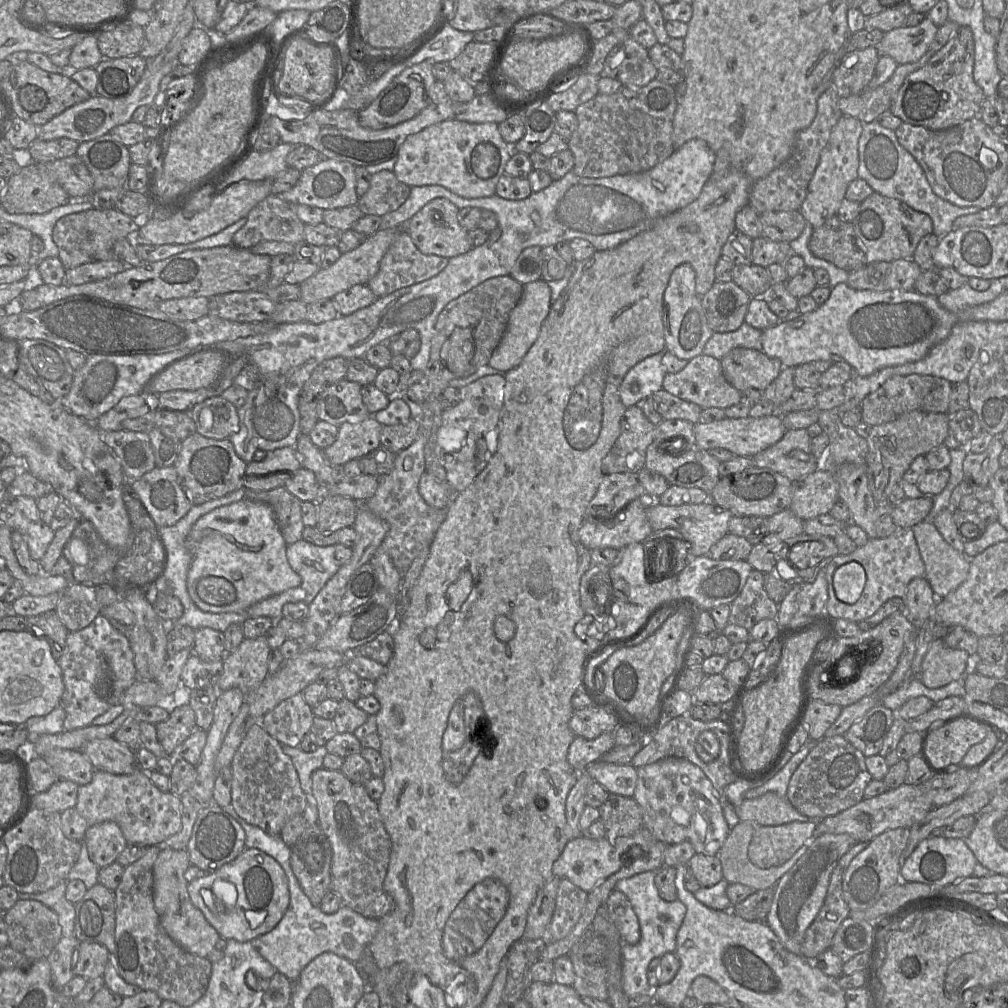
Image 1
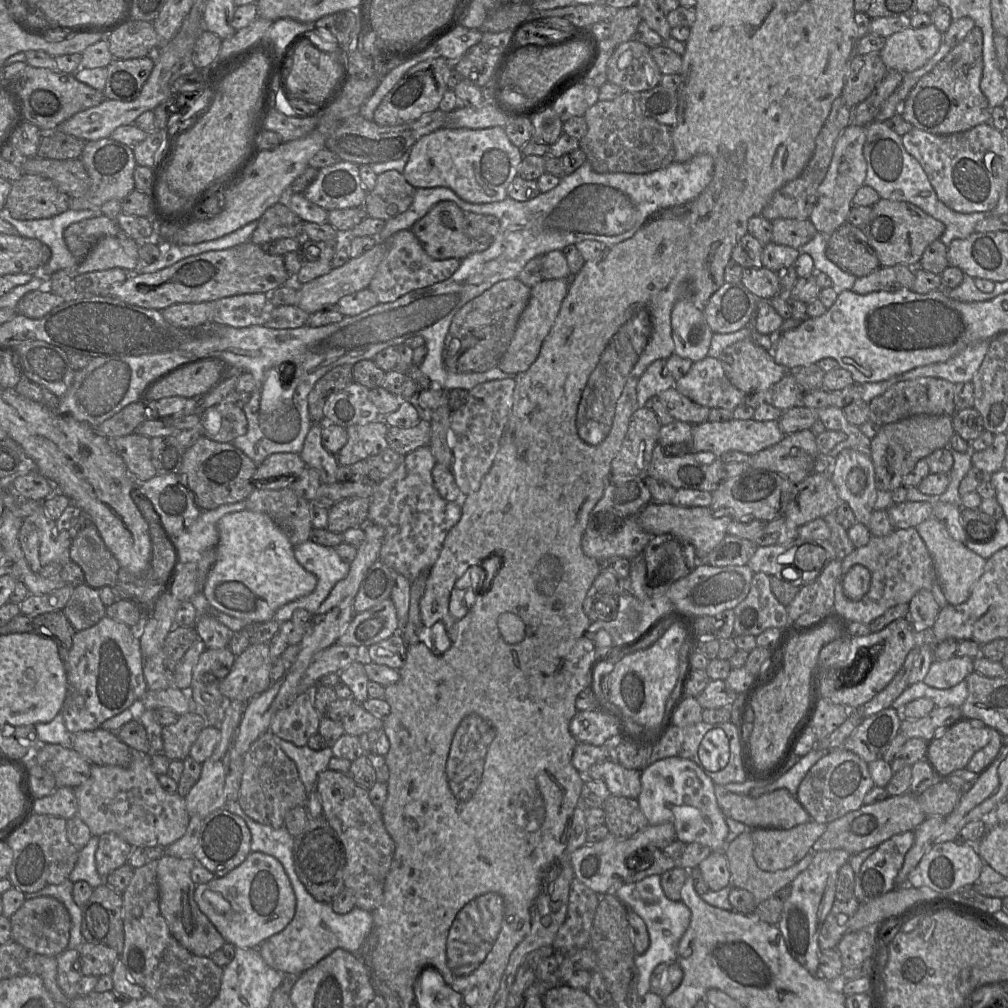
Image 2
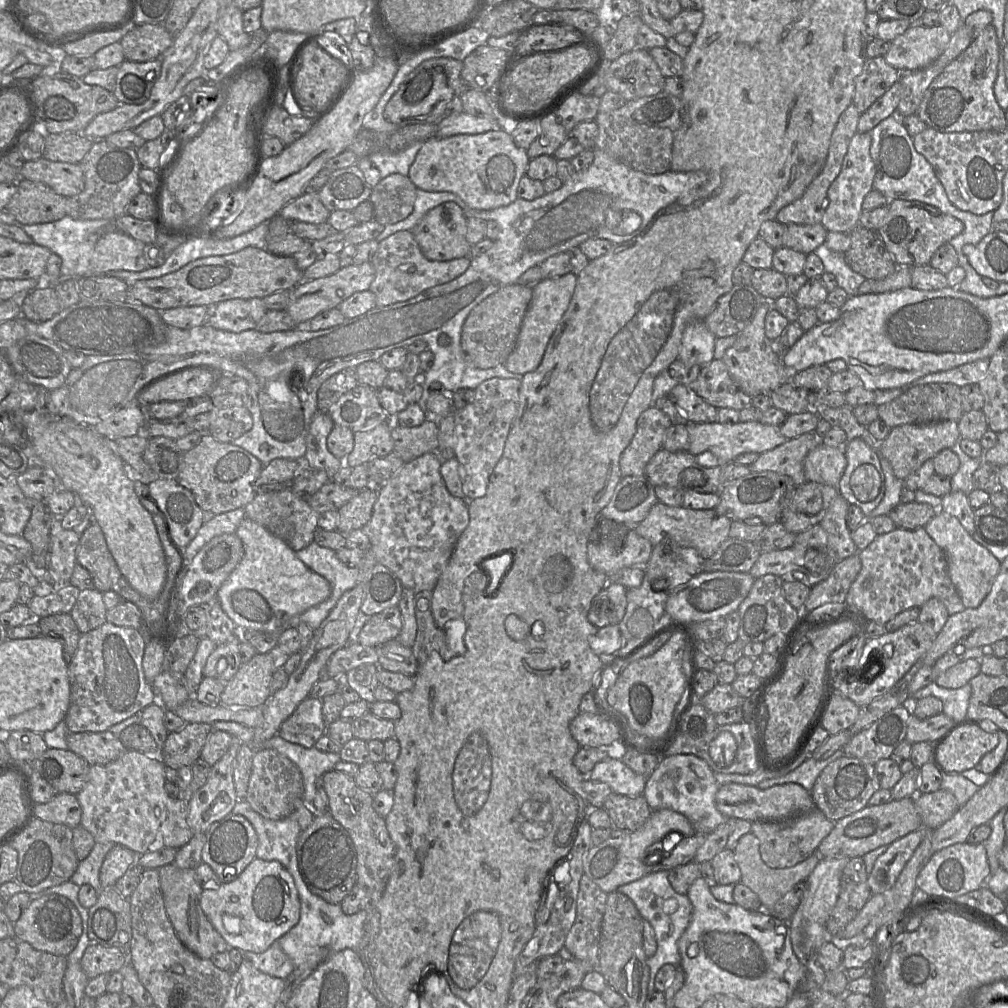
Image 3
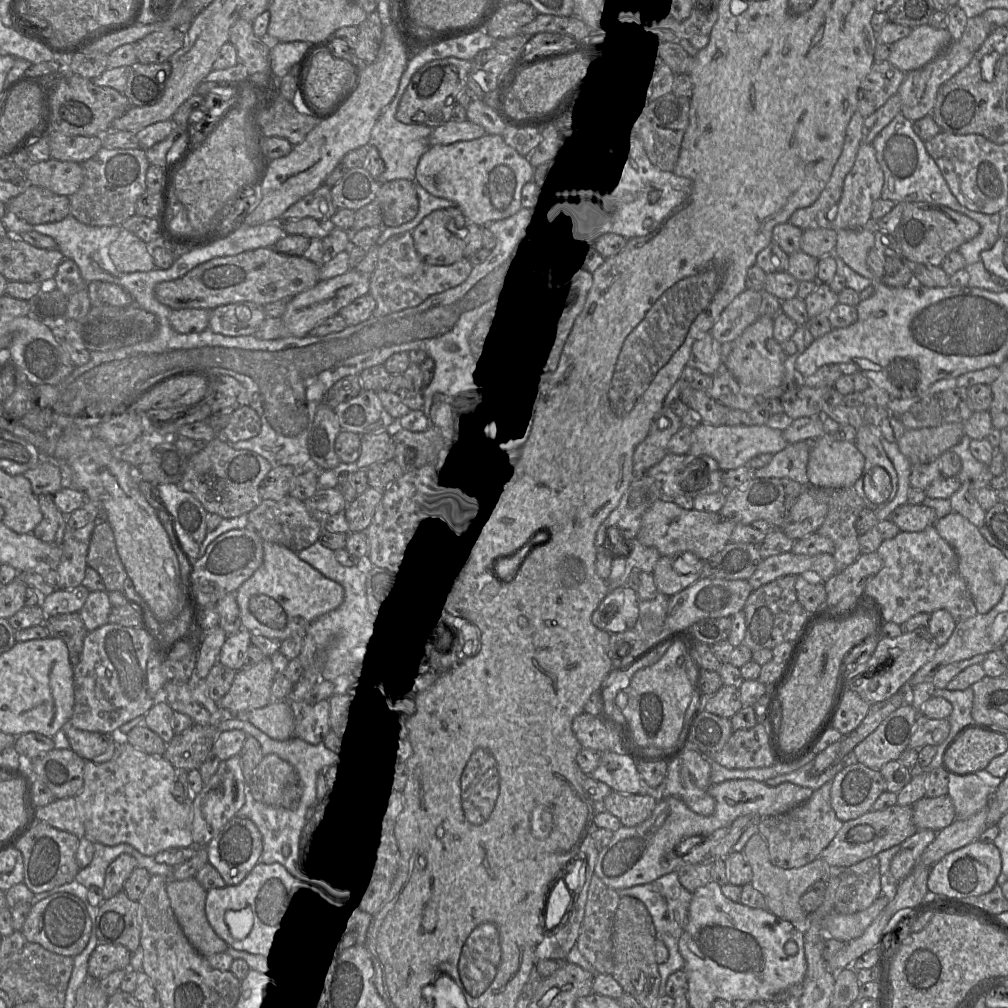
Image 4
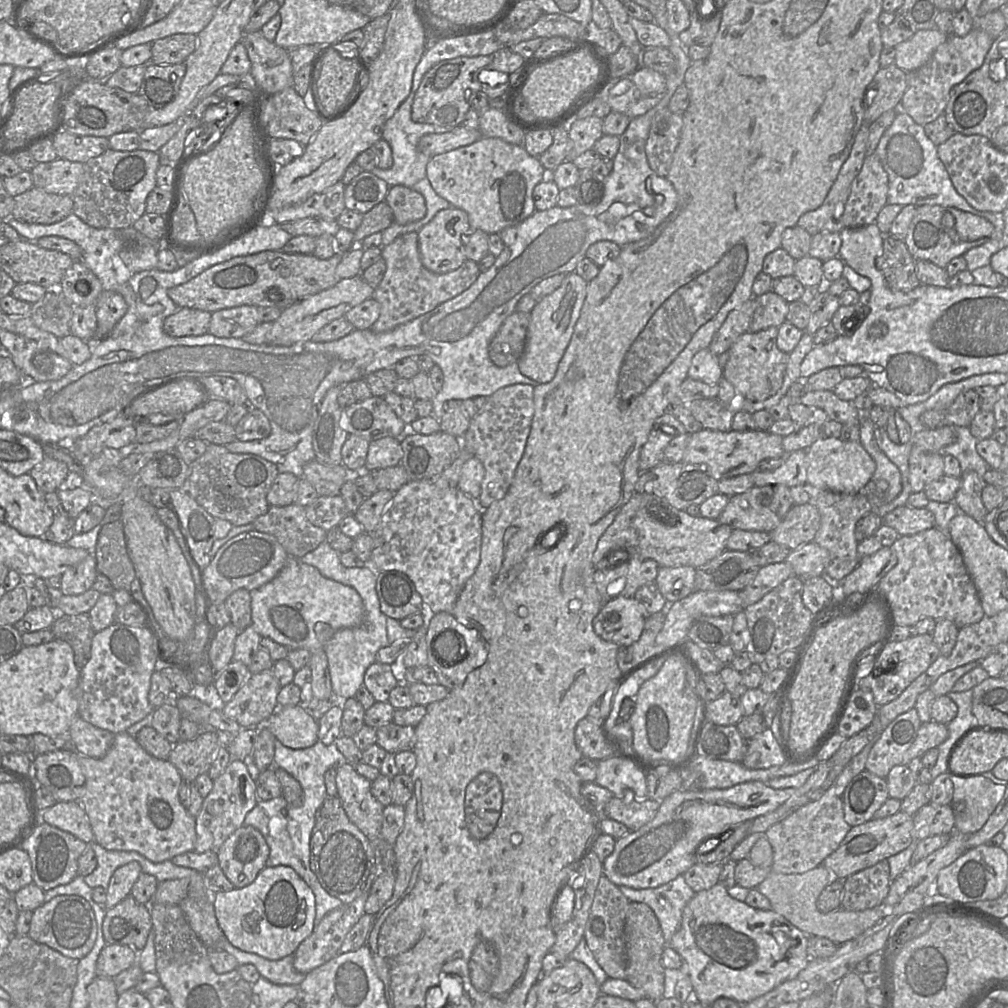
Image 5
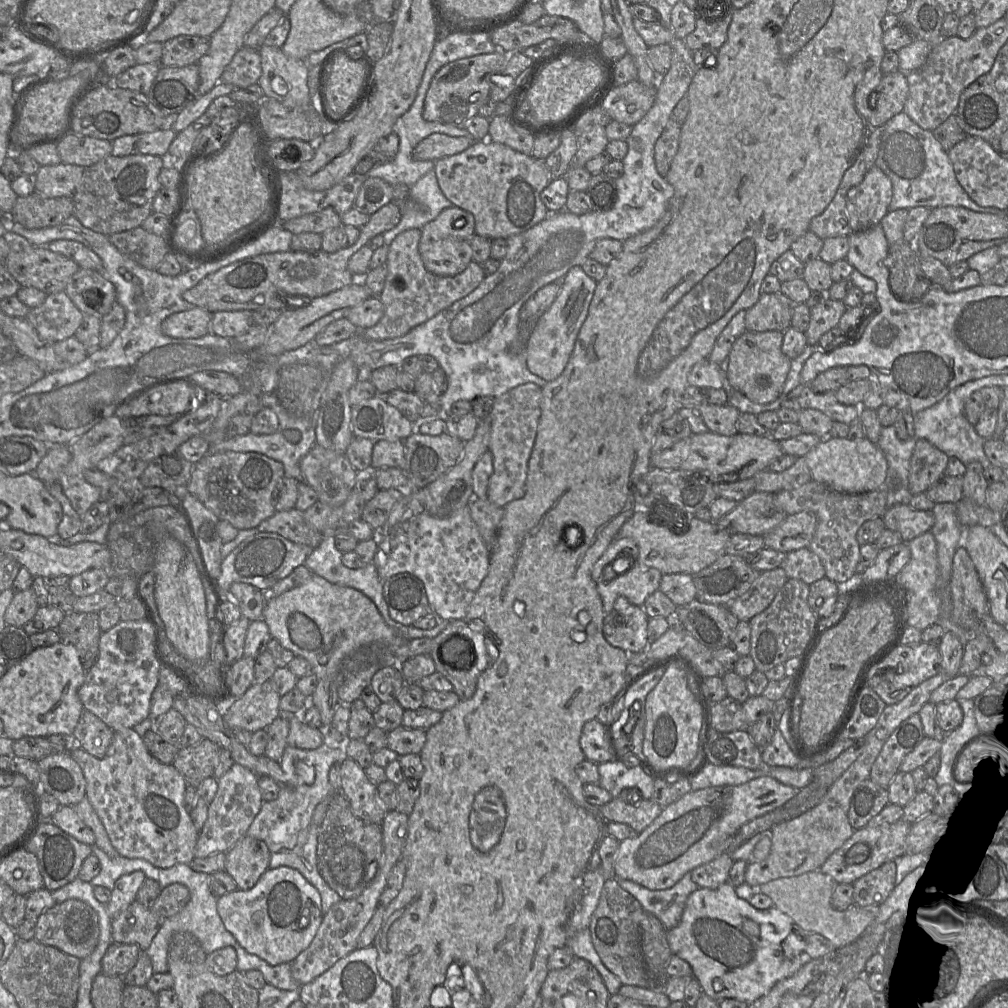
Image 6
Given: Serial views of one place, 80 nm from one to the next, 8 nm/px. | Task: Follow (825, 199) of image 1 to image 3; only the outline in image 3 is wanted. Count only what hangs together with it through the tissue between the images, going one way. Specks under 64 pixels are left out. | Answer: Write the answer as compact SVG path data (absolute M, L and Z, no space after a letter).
M857 132L850 140L841 171L827 191L828 205L821 224L827 231L849 233L859 225L865 196L873 189L875 164L870 154L871 133Z

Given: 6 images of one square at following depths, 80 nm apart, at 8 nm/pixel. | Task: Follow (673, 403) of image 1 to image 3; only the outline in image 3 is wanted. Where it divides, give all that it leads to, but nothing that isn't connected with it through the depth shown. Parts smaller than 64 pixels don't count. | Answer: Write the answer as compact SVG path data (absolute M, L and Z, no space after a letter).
M677 384L666 395L688 422L717 422L718 409L698 396L690 387Z

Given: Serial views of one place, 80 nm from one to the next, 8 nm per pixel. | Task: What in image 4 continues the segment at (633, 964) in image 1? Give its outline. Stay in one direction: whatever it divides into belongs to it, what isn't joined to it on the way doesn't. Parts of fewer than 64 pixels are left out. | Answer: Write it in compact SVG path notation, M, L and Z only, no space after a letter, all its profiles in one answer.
M677 872L666 874L648 884L616 891L620 897L631 896L640 900L650 913L656 928L656 937L664 943L669 951L667 961L658 965L661 980L666 982L670 974L678 970L684 970L685 961L679 952L679 940L687 924L688 911L693 893L681 885Z

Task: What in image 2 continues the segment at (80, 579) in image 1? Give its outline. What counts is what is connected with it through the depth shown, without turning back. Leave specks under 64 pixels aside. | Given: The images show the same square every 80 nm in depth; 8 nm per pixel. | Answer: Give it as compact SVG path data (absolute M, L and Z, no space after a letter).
M133 478L132 499L142 513L143 517L149 524L149 532L152 543L152 559L151 565L147 572L142 575L133 575L123 568L108 550L101 539L96 526L88 523L72 540L70 547L70 559L78 564L85 576L85 584L89 587L100 589L105 586L112 587L119 598L126 598L134 601L137 606L144 611L150 608L165 589L165 586L176 568L178 563L178 553L170 537L165 532L160 523L160 519L152 503L143 495L141 491L141 483Z

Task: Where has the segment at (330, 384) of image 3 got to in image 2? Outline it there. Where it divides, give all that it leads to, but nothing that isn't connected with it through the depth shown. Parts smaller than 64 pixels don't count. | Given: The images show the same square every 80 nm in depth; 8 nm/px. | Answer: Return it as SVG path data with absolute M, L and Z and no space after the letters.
M345 364L328 371L314 385L308 395L308 411L312 424L326 423L324 406L327 398L354 382L353 365Z

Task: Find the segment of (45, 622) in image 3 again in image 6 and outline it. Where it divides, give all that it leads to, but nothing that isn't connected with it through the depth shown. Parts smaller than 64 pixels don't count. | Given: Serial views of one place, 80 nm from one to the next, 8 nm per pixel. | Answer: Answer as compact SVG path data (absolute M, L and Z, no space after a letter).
M98 613L66 614L56 629L61 641L73 645L83 669L87 672L99 656L99 640L102 634Z

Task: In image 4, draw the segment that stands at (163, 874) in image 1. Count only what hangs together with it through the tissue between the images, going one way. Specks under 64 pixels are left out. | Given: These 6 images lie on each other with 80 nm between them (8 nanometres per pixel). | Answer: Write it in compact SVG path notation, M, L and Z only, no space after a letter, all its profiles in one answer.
M191 877L185 880L169 879L166 892L190 944L204 957L226 952L228 944L214 931L206 916L207 890Z

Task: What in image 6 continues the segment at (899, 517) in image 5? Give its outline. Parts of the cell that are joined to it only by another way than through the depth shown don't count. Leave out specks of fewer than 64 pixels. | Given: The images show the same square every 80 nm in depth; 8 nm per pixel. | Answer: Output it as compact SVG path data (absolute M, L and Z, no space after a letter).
M905 503L889 507L882 518L885 527L898 532L903 542L930 531L934 524L932 511L916 510Z

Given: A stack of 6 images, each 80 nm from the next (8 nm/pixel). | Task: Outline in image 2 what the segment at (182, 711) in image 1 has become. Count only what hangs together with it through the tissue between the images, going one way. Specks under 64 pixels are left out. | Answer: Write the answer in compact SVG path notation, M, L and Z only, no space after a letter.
M195 713L180 715L176 723L163 727L163 751L169 760L184 761L189 757L191 746L206 728L204 719Z

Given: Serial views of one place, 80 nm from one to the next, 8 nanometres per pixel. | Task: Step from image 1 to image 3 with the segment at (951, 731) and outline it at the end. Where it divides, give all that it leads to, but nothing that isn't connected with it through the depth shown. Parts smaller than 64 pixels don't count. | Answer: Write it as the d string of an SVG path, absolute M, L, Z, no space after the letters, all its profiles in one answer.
M965 725L955 729L947 737L933 744L933 761L942 772L963 772L975 768L983 759L985 763L992 756L986 755L999 743L997 734L993 734L974 725Z

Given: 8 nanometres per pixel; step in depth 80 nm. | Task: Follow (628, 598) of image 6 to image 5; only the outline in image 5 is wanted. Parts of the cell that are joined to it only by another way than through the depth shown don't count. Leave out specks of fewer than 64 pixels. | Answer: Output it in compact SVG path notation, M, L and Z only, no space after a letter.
M637 548L628 563L612 569L596 570L594 581L603 602L607 603L618 596L634 597L641 586L656 581L659 568L655 560L642 557Z

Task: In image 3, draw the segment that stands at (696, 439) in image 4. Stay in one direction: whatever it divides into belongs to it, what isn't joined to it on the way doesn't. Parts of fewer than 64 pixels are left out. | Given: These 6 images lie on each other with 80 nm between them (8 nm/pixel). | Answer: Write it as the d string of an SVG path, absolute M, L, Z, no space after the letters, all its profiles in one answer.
M688 422L686 427L689 434L688 452L694 456L697 456L703 452L710 452L718 459L719 466L733 463L735 458L741 454L762 454L782 445L787 441L780 431L780 426L766 425L760 422Z

